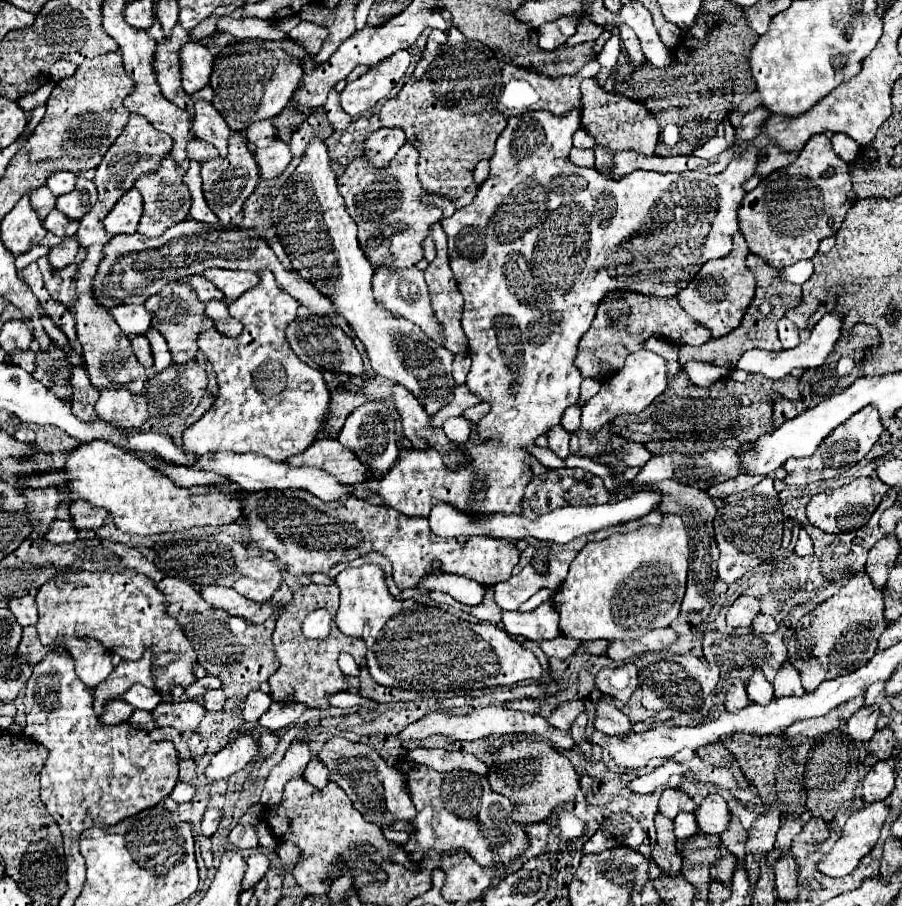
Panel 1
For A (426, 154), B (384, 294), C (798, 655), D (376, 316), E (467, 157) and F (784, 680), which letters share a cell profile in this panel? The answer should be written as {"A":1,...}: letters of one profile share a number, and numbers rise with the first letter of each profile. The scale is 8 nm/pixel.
{"A":1,"B":2,"C":3,"D":4,"E":1,"F":5}

